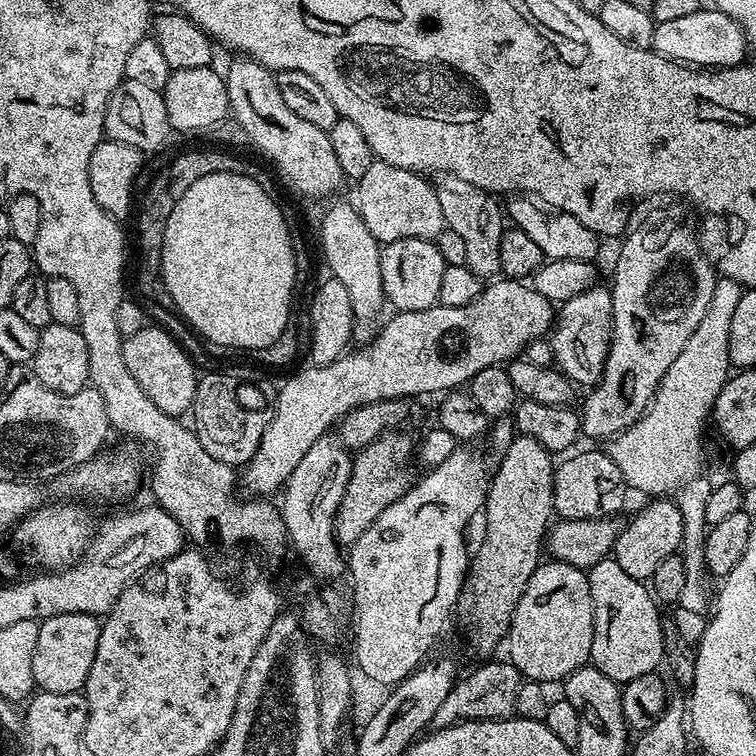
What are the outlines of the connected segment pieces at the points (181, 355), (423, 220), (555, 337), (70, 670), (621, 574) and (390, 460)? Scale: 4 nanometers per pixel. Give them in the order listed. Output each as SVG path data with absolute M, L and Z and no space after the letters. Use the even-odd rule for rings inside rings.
M145 326L138 330L138 334L130 334L124 337L122 346L122 358L126 358L126 367L138 386L162 410L167 416L183 417L191 409L196 393L198 371L192 365L192 360L180 349L180 344L168 332L160 328Z
M373 159L372 165L352 185L350 203L352 209L366 222L366 230L374 234L381 245L398 238L422 238L435 241L436 235L444 229L442 206L438 202L438 191L427 184L418 172L390 166L390 162Z
M590 287L577 297L561 303L550 333L555 367L577 386L595 386L600 381L612 345L612 289L600 287Z
M54 614L50 618L39 621L38 642L34 646L34 682L41 692L54 694L70 694L79 692L84 687L90 674L90 666L94 666L94 654L98 654L98 638L101 621L90 614Z
M614 558L599 560L587 573L594 606L591 667L621 686L634 678L642 678L642 674L657 671L664 664L664 620L660 616L661 605L649 585L638 578L630 578Z
M389 430L382 433L378 438L374 438L374 442L370 442L352 456L350 478L342 494L342 502L338 502L338 514L334 522L337 544L351 546L368 529L370 522L374 522L374 518L378 518L378 514L386 510L386 506L398 502L398 498L405 496L412 487L414 440L400 431L404 430Z

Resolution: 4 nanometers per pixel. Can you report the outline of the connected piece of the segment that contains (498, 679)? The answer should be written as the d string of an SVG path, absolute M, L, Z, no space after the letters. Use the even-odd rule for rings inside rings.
M496 659L480 662L484 664L478 665L473 672L468 672L465 676L463 673L457 679L450 694L446 694L446 698L434 713L431 722L433 729L449 728L467 720L507 720L515 713L522 677L517 668L507 659Z

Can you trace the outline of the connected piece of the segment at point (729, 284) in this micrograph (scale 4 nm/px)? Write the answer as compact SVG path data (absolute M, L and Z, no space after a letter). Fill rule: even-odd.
M723 278L717 279L716 285L714 286L714 294L710 294L710 306L706 306L706 314L702 314L702 322L698 322L697 328L694 330L694 334L690 334L690 338L686 342L686 346L682 346L682 354L678 354L678 358L674 358L674 362L670 362L670 370L666 370L666 374L662 374L662 382L658 386L658 390L654 394L654 398L649 402L648 408L645 412L638 418L638 422L634 422L634 426L630 426L626 430L622 430L620 433L618 433L616 436L612 437L611 440L607 441L606 444L606 451L608 453L608 456L611 458L611 460L614 462L614 466L618 466L618 470L622 470L622 478L624 479L624 483L628 485L629 489L633 493L636 492L645 492L645 497L648 498L660 498L663 497L665 494L673 494L675 502L677 506L682 510L682 518L686 522L690 522L691 527L692 524L696 528L703 529L705 527L704 519L706 518L706 498L710 498L710 494L712 493L712 489L714 487L713 481L708 481L706 477L704 477L704 452L702 449L700 449L700 435L704 432L704 424L706 428L706 421L711 417L712 414L712 407L714 406L714 402L718 398L718 394L722 390L722 386L728 381L728 377L730 375L730 365L728 363L728 347L730 346L730 318L734 318L734 309L738 307L738 298L740 297L742 291L742 286L738 282L734 282L733 280L726 280Z

